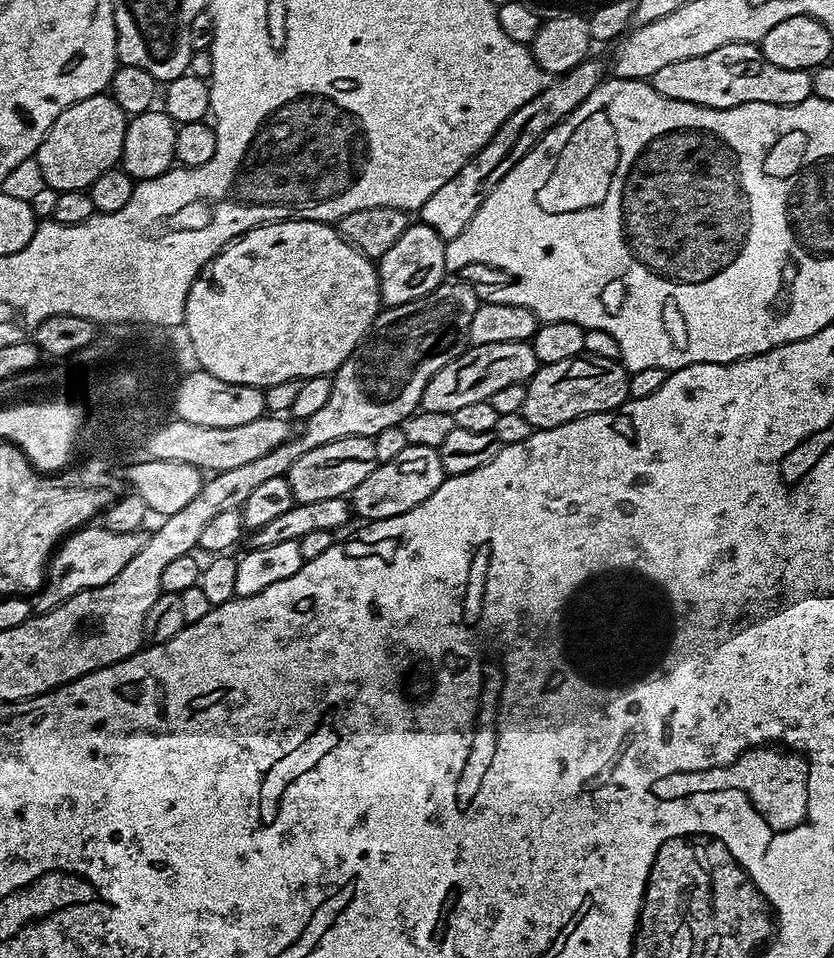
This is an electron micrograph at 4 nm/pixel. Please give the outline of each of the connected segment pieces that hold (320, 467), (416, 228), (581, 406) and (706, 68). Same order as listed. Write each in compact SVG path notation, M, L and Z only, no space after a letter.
M371 436L338 438L334 442L314 446L314 450L306 450L306 454L302 454L302 458L298 458L298 462L294 462L288 471L293 501L301 504L319 502L325 498L351 497L354 486L359 486L376 469L377 463Z
M419 222L409 223L402 238L398 238L398 242L394 242L394 246L390 246L390 250L381 255L376 264L381 305L393 308L406 302L414 302L430 294L439 284L445 283L445 243L441 236L430 230L430 226Z
M582 355L566 362L541 364L527 381L525 404L523 406L526 422L533 430L562 426L590 414L609 412L629 399L628 377L630 373L620 360Z
M727 44L698 58L670 62L670 66L662 66L658 74L650 77L650 83L654 90L658 90L658 94L666 98L701 104L704 108L733 108L750 102L797 104L813 99L811 71L786 70L786 66L774 66L774 62L760 53L756 44Z

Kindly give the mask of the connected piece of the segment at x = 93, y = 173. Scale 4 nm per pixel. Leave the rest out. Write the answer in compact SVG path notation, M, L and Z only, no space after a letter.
M108 94L82 98L82 102L74 102L74 106L62 110L34 157L44 179L41 181L58 193L88 189L98 174L106 174L106 170L120 164L128 122L129 117Z

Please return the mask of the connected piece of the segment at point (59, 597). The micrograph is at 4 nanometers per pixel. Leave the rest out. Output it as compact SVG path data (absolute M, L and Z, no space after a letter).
M83 526L68 533L51 554L42 587L31 597L33 609L37 613L49 612L62 606L62 602L74 598L74 594L106 586L118 578L118 574L122 574L123 568L130 563L130 558L142 550L145 539L143 531L114 534L102 526Z

